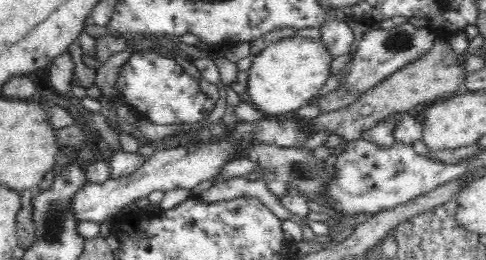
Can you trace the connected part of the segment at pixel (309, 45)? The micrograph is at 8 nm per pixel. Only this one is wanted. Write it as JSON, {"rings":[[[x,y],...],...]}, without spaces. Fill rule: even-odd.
{"rings":[[[296,35],[272,43],[254,57],[244,98],[265,117],[296,111],[320,93],[330,77],[332,60],[332,54],[321,39]]]}

